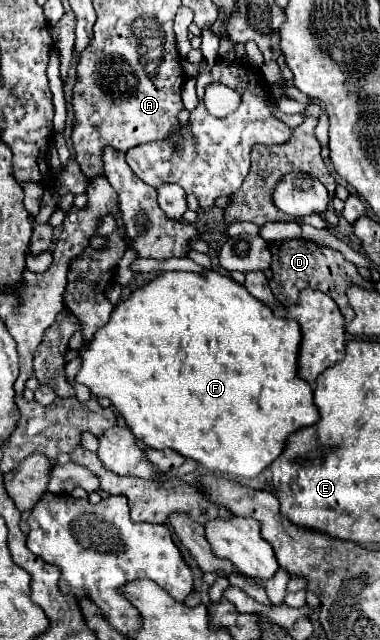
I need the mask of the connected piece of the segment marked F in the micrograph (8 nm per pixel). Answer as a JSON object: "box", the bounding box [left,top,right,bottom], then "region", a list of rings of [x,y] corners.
{"box":[76,270,320,478],"region":[[[204,270],[204,274],[162,272],[152,282],[148,282],[142,288],[138,288],[136,292],[132,292],[132,296],[126,302],[118,304],[110,316],[110,322],[100,332],[96,332],[94,342],[90,342],[86,346],[86,350],[80,350],[82,368],[76,376],[76,382],[86,384],[92,390],[92,394],[98,398],[102,398],[102,396],[110,398],[114,408],[124,416],[132,434],[138,440],[142,440],[146,446],[156,448],[156,450],[172,448],[180,456],[192,458],[200,466],[204,466],[206,470],[212,470],[212,472],[232,474],[232,476],[240,476],[240,478],[254,478],[284,452],[288,436],[292,432],[296,432],[304,426],[312,426],[320,418],[320,412],[312,402],[310,384],[298,376],[300,340],[302,340],[302,332],[300,332],[298,322],[278,318],[266,304],[262,304],[260,300],[254,300],[254,296],[250,296],[242,284],[234,282],[228,276],[222,276],[214,270]]]}

